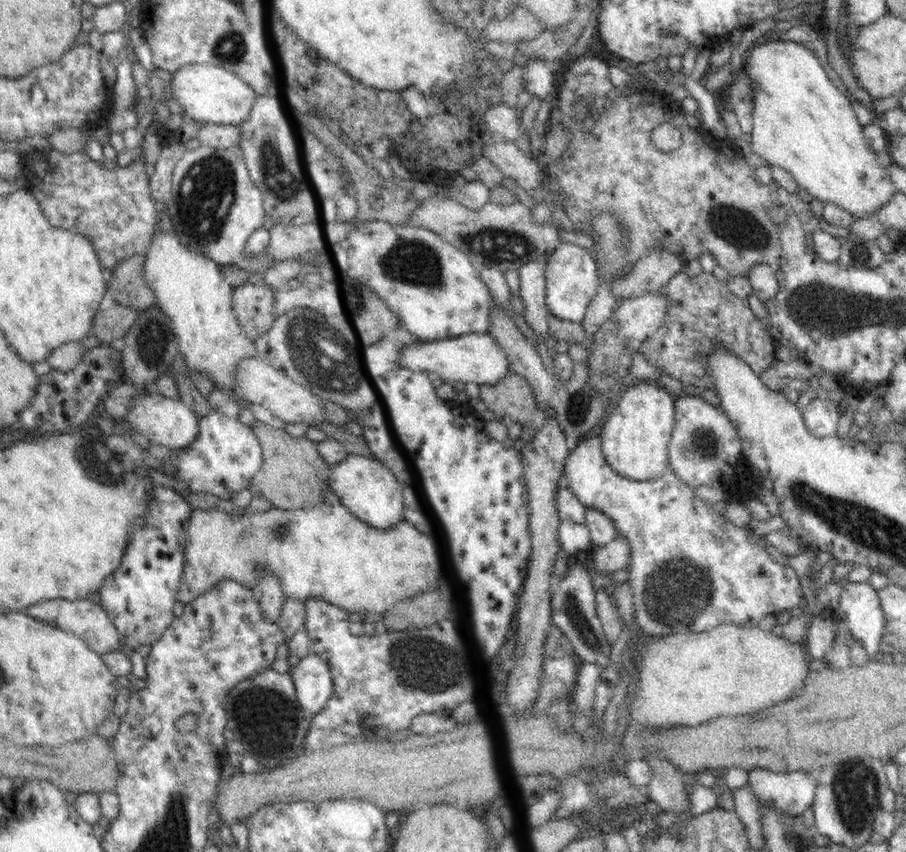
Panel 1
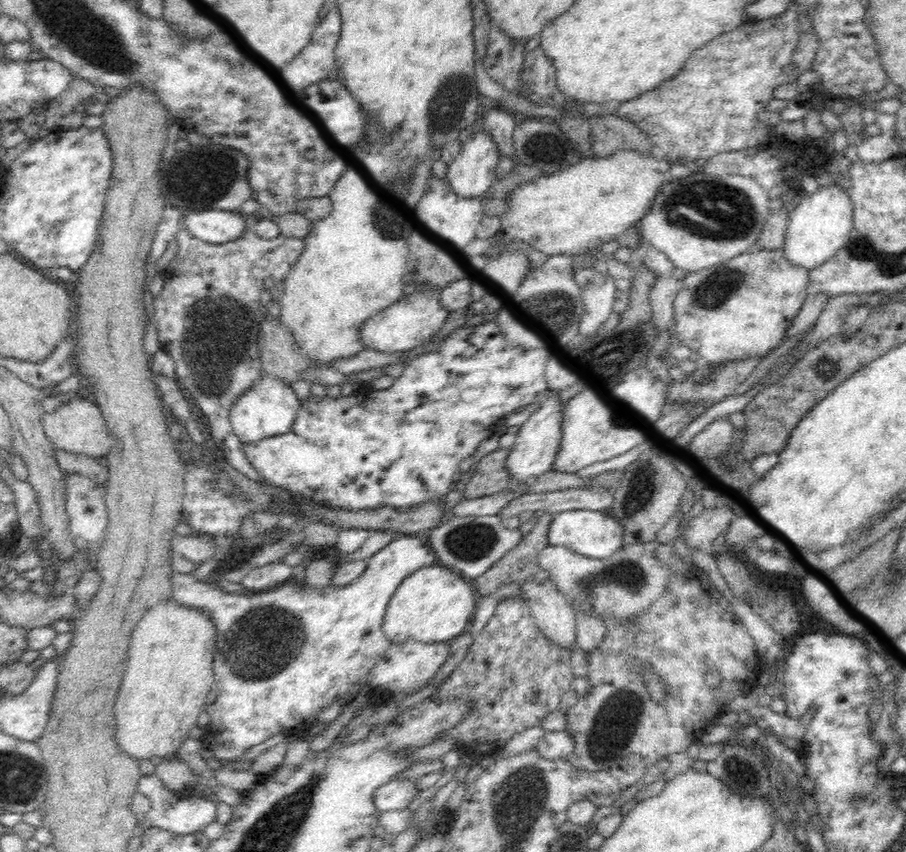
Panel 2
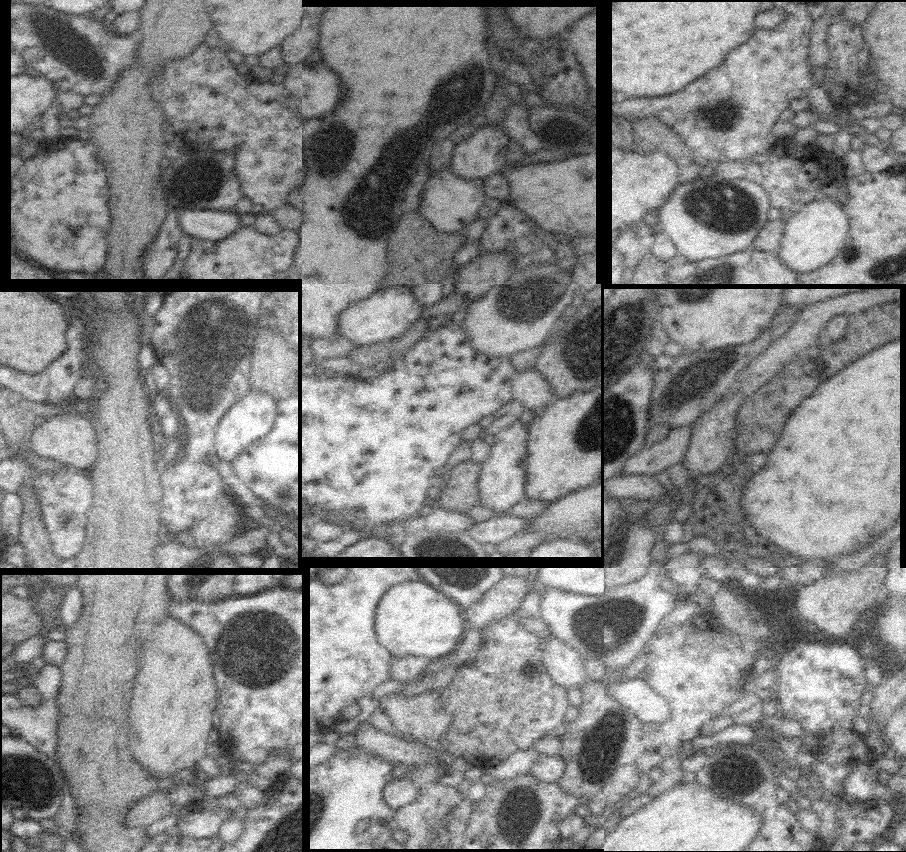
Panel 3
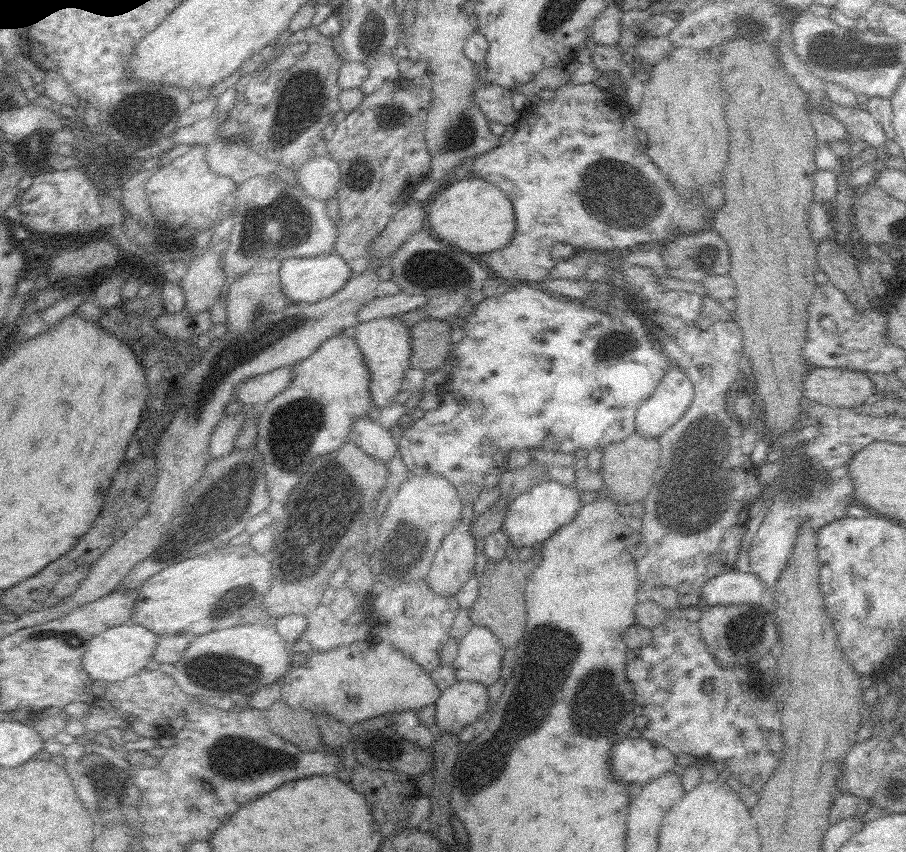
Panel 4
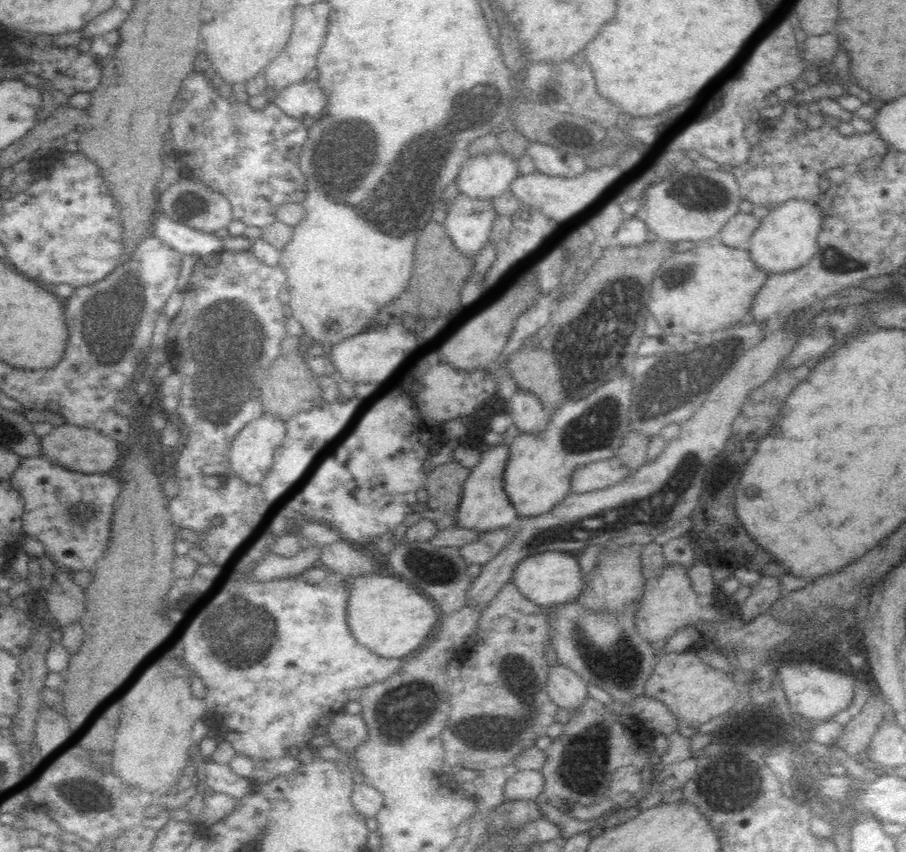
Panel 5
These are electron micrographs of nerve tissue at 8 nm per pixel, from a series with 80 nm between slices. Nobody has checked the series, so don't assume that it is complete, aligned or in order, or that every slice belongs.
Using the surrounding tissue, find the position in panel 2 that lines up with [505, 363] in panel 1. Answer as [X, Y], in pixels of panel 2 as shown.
[528, 469]

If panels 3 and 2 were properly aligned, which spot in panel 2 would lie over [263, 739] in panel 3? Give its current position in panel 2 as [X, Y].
[248, 737]

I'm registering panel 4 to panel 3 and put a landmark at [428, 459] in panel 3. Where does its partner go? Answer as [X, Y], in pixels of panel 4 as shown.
[466, 369]

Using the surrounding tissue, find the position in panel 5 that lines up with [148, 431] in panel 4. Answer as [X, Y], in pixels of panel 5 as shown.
[737, 459]

